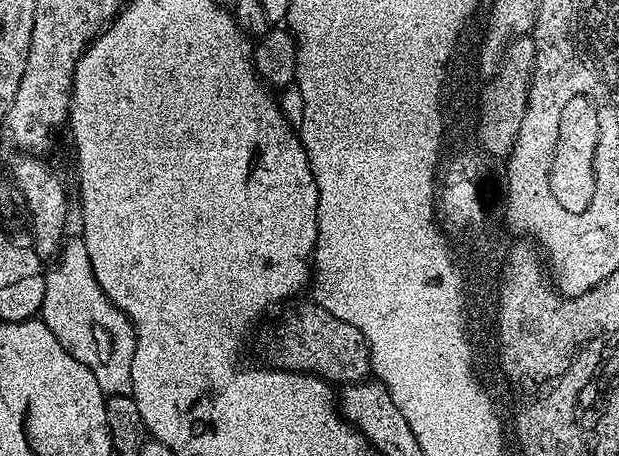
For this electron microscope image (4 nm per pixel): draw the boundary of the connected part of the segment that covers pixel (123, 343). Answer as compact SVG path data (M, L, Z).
M66 239L62 243L53 266L50 272L44 273L45 293L43 294L43 306L39 313L40 320L49 327L51 334L55 334L55 338L59 338L63 350L67 350L71 358L83 362L83 366L87 366L87 370L95 374L95 382L99 382L99 390L103 390L106 397L130 395L133 391L131 362L135 358L137 331L134 330L133 324L125 317L125 314L109 301L107 294L95 278L91 270L91 258L87 258L87 246L84 240Z

